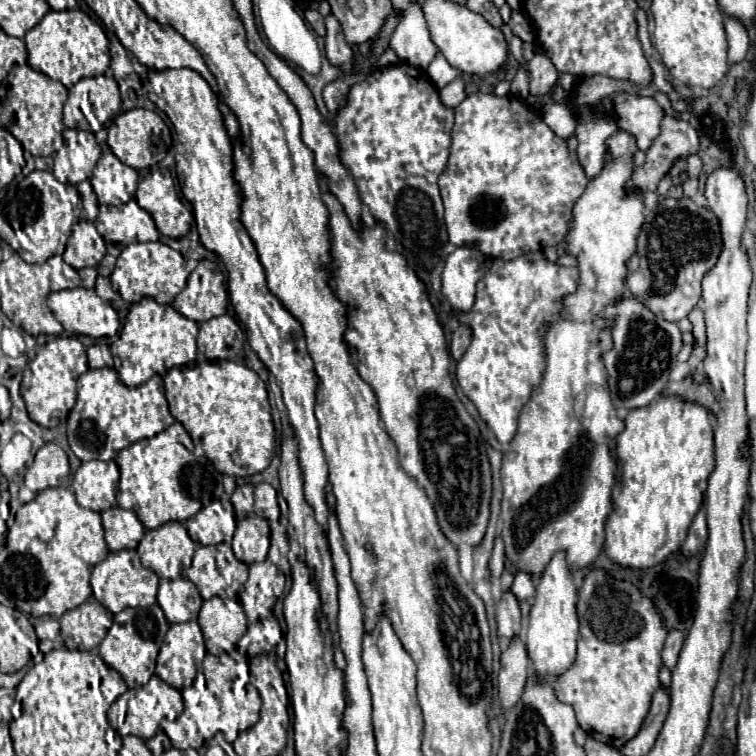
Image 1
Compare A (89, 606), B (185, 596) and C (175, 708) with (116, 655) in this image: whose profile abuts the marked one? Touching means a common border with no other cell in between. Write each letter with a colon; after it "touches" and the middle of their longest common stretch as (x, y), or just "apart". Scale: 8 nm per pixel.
A: touches (106, 633)
B: touches (163, 613)
C: touches (144, 684)

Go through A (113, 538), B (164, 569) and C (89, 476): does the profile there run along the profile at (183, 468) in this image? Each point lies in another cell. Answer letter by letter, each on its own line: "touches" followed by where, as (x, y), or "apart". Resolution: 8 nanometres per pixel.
A: touches (135, 514)
B: touches (166, 523)
C: touches (118, 481)

